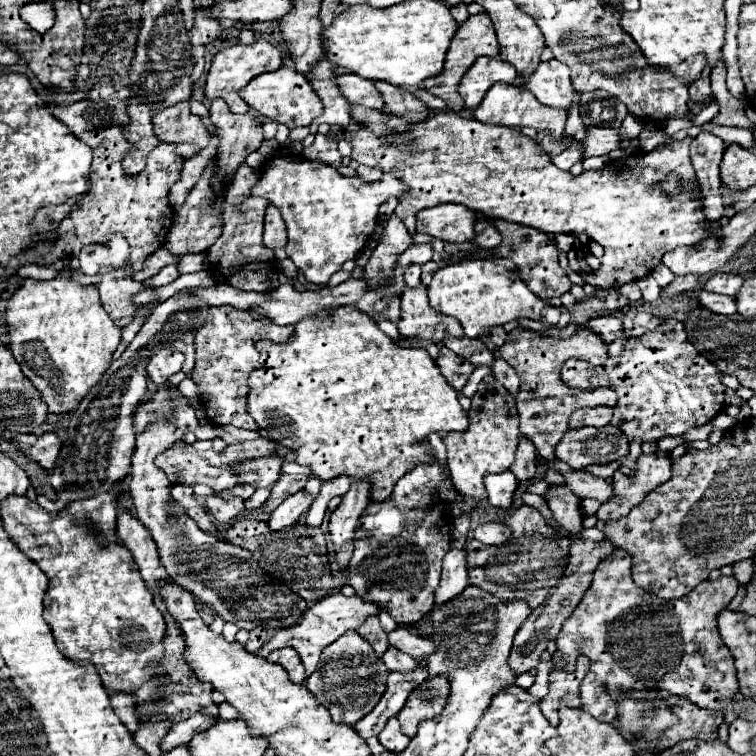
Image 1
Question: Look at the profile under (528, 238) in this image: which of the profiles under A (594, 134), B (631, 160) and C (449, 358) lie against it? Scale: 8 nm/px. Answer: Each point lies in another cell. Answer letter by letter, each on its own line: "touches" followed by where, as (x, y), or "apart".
A: apart
B: touches (519, 224)
C: apart

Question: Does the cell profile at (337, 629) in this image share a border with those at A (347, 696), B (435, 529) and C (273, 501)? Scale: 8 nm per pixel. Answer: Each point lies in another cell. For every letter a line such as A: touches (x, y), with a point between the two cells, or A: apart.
A: touches (330, 644)
B: touches (369, 601)
C: apart

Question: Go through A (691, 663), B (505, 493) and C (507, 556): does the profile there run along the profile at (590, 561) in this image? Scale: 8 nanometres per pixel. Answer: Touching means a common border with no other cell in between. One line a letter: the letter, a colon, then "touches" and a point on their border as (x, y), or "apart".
A: touches (583, 595)
B: apart
C: touches (558, 578)

